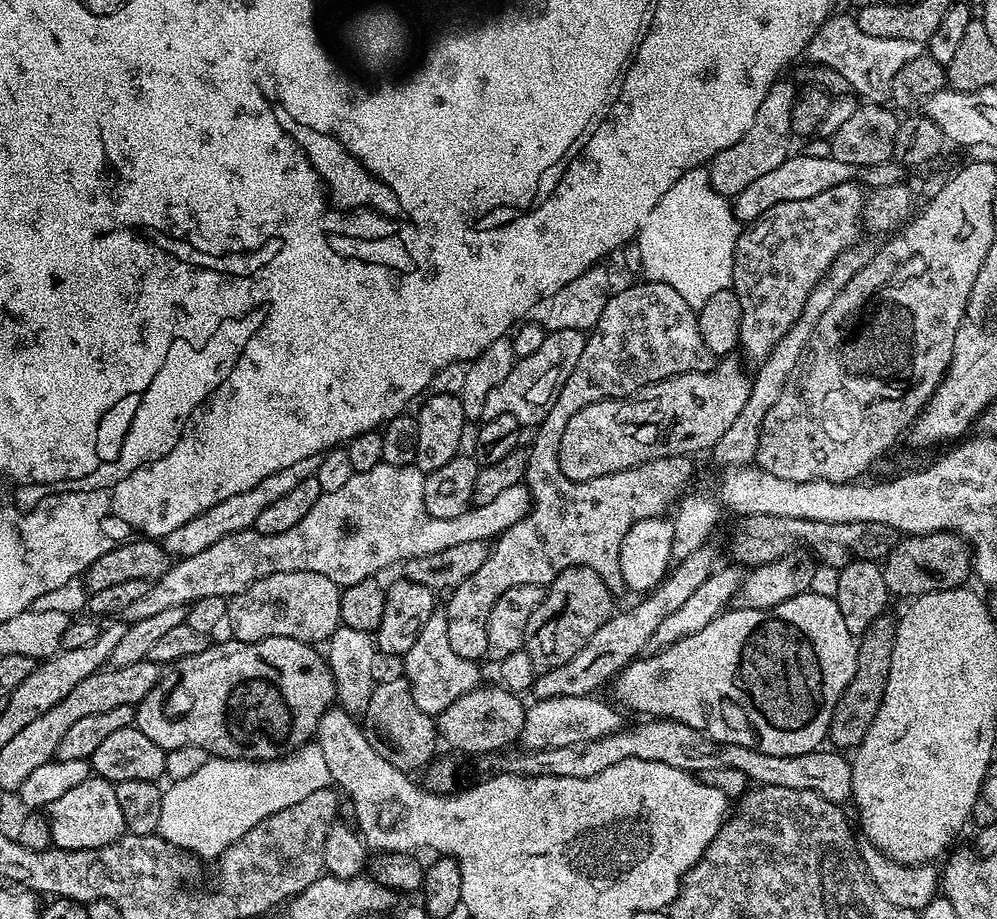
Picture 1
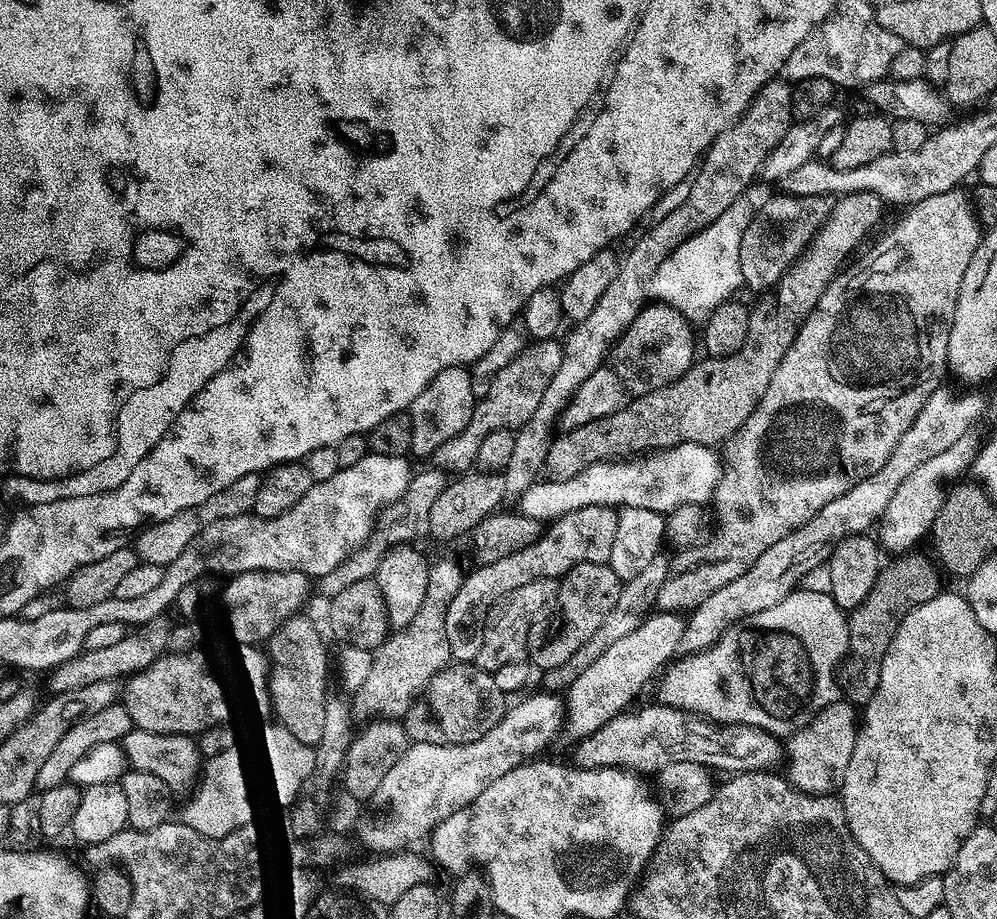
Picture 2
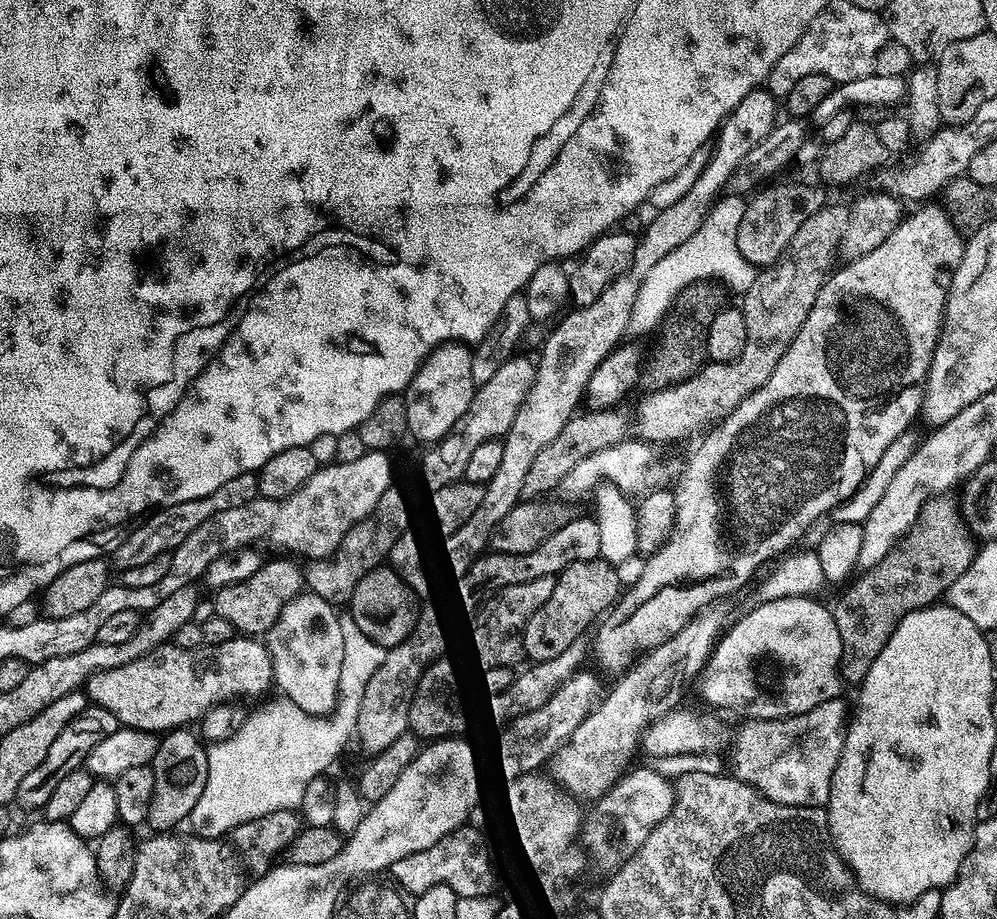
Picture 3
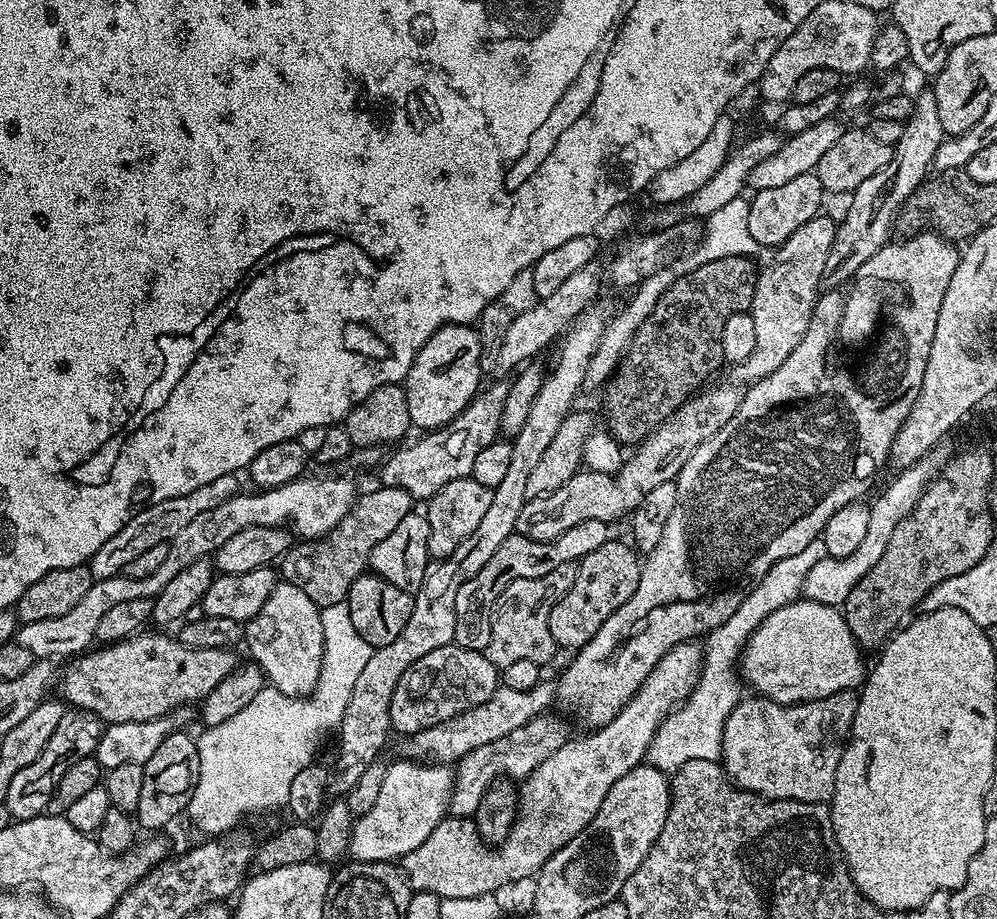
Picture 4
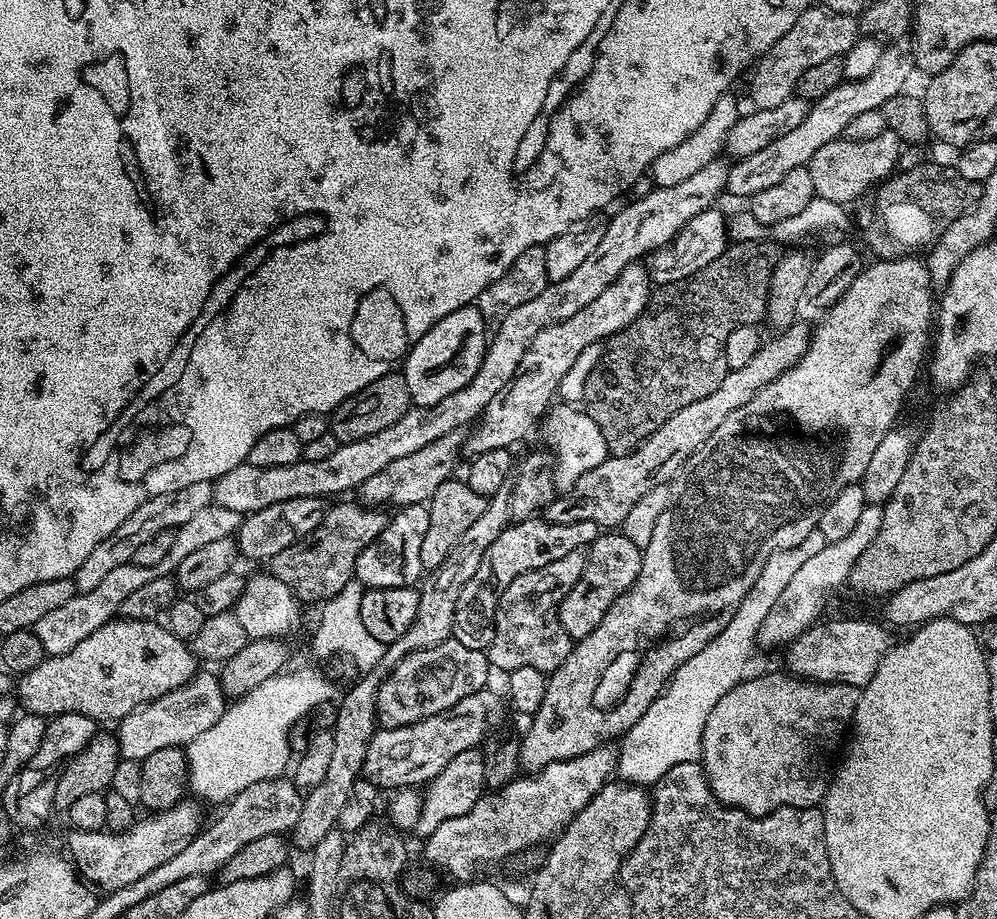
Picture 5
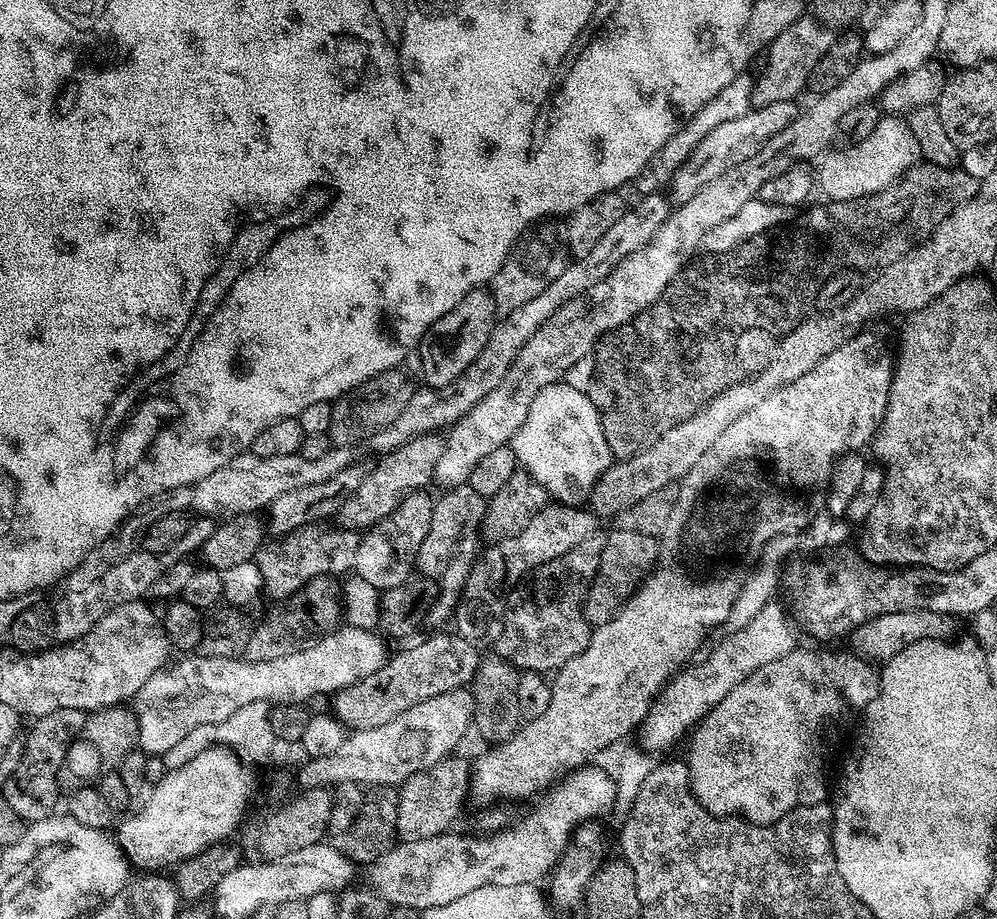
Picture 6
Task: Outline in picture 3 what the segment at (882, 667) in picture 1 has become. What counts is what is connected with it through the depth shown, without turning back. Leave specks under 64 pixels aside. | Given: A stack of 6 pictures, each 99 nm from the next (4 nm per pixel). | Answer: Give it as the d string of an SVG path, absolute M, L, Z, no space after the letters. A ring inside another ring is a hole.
M934 498L925 504L920 519L904 539L897 542L890 550L890 554L882 558L882 562L861 571L855 577L856 585L853 588L845 587L840 605L835 605L834 615L844 650L844 655L840 658L841 677L847 683L849 680L853 686L863 684L870 666L874 666L874 658L882 654L882 646L890 642L890 634L894 634L898 622L902 622L902 618L906 618L906 614L914 610L937 603L947 593L948 588L954 586L954 582L958 582L962 574L966 574L966 570L974 562L977 551L977 543L967 534L960 519L959 509L953 501L951 504L948 498Z

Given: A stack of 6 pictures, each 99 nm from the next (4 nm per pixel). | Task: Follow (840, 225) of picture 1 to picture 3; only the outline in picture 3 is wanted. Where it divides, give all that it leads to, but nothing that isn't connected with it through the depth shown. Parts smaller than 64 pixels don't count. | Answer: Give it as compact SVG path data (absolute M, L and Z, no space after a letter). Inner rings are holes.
M772 182L761 187L751 197L753 200L749 199L745 203L742 222L738 226L738 250L742 254L742 258L746 258L746 262L750 262L753 266L775 264L782 253L787 250L788 243L794 238L794 234L798 234L798 228L802 226L802 222L806 222L806 218L810 218L810 214L814 214L826 202L826 196L824 196L823 190L819 188L819 186L821 187L819 183L816 183L817 185L776 183L780 182Z

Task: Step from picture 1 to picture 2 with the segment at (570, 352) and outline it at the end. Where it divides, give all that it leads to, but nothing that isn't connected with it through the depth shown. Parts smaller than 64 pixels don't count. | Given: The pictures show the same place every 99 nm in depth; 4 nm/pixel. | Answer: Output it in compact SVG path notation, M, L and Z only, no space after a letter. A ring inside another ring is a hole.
M559 339L538 340L529 343L520 351L518 358L510 362L510 366L498 370L498 374L489 382L488 391L477 399L476 408L470 414L470 422L466 422L466 430L462 430L450 442L442 442L430 460L435 467L450 474L463 474L473 471L478 454L478 446L482 446L482 438L490 434L490 430L499 428L520 429L534 414L542 400L546 386L554 378L558 366L562 363L564 349Z

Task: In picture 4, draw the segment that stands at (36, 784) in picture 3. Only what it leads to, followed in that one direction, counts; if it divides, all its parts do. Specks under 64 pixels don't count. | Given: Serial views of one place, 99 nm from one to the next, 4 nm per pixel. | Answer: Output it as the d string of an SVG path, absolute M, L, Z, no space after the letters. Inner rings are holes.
M65 711L62 722L58 722L54 734L50 734L50 742L46 742L42 754L38 754L38 758L34 758L30 766L22 766L22 770L18 770L14 778L10 778L10 786L2 797L2 803L8 808L11 819L29 820L45 815L58 782L62 782L62 774L66 774L66 770L70 770L70 766L74 766L79 760L89 759L95 753L105 727L104 721L90 712Z

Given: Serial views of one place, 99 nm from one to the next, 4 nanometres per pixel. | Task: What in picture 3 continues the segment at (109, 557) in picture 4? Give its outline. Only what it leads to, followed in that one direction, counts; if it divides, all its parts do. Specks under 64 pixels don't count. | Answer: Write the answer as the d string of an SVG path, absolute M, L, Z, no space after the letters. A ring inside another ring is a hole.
M247 472L238 474L238 478L230 478L230 482L218 486L218 490L214 490L214 494L206 494L206 498L194 498L190 502L178 502L169 508L153 511L135 525L137 528L125 540L123 537L117 543L114 555L120 563L119 567L125 569L130 566L142 566L142 562L150 562L150 558L158 554L172 553L178 545L186 542L186 538L190 538L190 534L194 534L194 530L198 530L198 526L202 526L202 522L214 518L214 514L222 514L222 510L234 510L234 506L246 506L246 502L257 499L257 496L256 473Z

